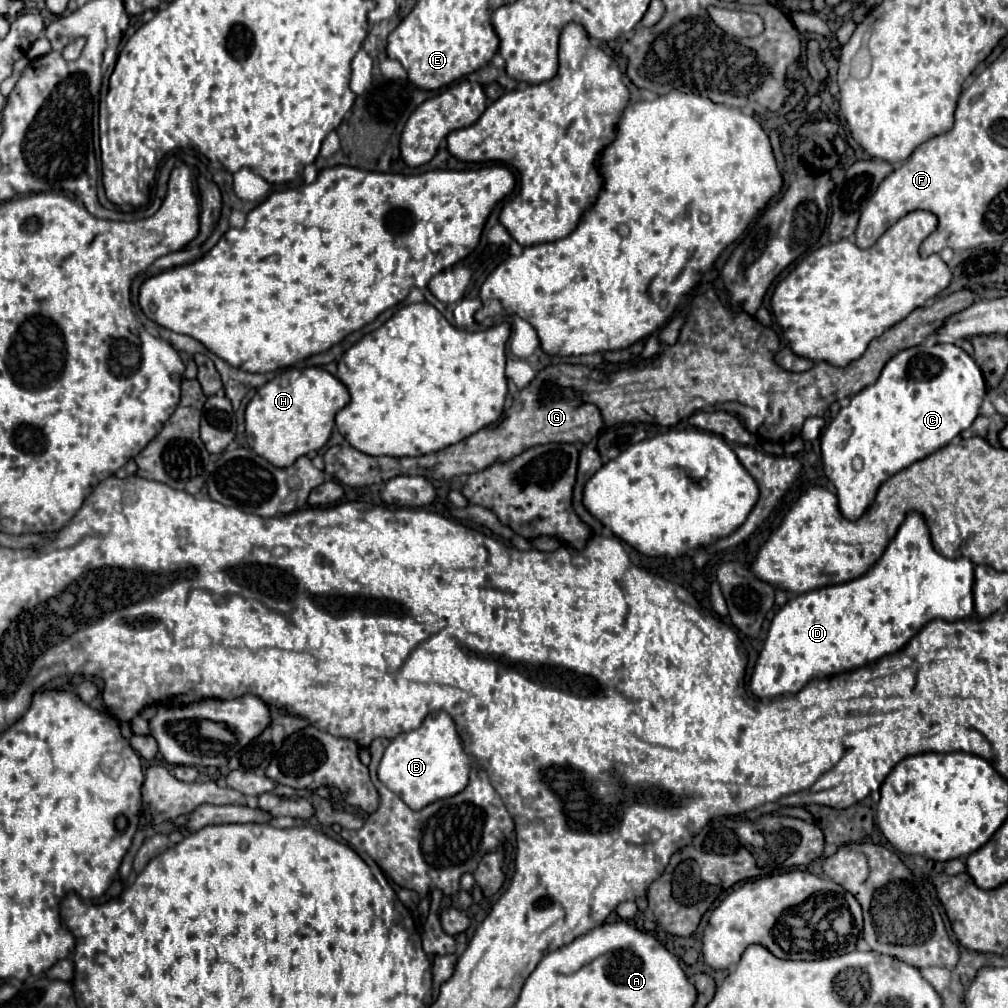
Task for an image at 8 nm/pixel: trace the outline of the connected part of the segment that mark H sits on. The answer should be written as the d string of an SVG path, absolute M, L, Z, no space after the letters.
M322 368L286 370L266 382L246 406L246 442L250 448L278 468L294 464L296 458L320 450L334 428L334 416L350 402L346 386Z

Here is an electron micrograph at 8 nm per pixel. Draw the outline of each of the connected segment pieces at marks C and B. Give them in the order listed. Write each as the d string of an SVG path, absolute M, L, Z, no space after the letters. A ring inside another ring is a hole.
M930 342L930 344L920 344L920 346L906 348L906 350L898 352L898 354L884 366L880 378L878 378L872 386L866 386L862 392L858 392L856 396L852 396L852 398L850 398L850 404L844 406L844 408L836 414L836 418L826 426L820 437L824 474L826 474L828 480L836 486L836 496L838 496L838 506L840 506L842 516L844 516L846 520L858 520L858 518L864 514L864 510L870 506L870 502L872 502L874 496L876 496L876 490L880 488L880 484L882 484L886 478L894 476L896 472L908 468L910 464L914 464L914 462L918 462L918 460L930 456L932 452L936 452L936 450L940 450L942 446L946 446L952 438L956 438L962 430L970 428L972 422L974 422L974 418L980 414L980 404L982 404L982 398L984 398L984 392L986 392L986 388L984 388L984 377L982 372L980 372L980 368L978 368L978 364L976 364L962 348L958 348L958 346L954 346L954 344L932 344L932 342Z
M432 712L424 718L422 726L398 734L390 740L378 764L378 778L392 792L398 792L408 808L424 808L434 800L450 798L462 792L468 784L470 756L462 750L462 740L456 732L454 720L446 712Z

